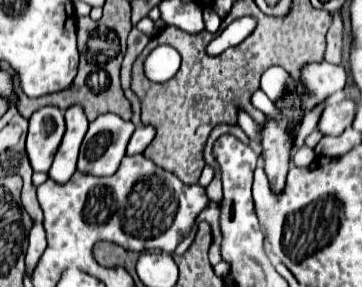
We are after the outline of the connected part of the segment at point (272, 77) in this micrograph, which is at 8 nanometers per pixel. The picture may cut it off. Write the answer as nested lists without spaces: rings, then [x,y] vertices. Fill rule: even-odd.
[[[269,67],[260,79],[260,89],[265,91],[265,95],[271,101],[277,101],[285,93],[289,83],[291,83],[291,75],[285,73],[283,67]]]

